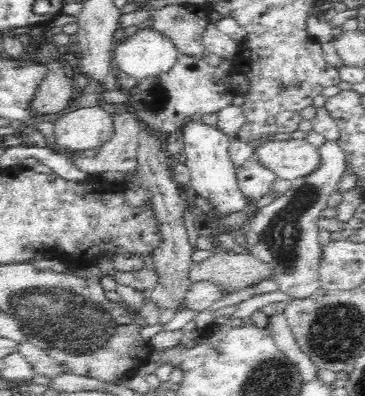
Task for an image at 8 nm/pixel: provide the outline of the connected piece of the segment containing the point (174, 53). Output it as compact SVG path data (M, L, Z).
M143 26L137 33L116 43L115 67L138 83L167 76L176 66L180 52L169 38Z

